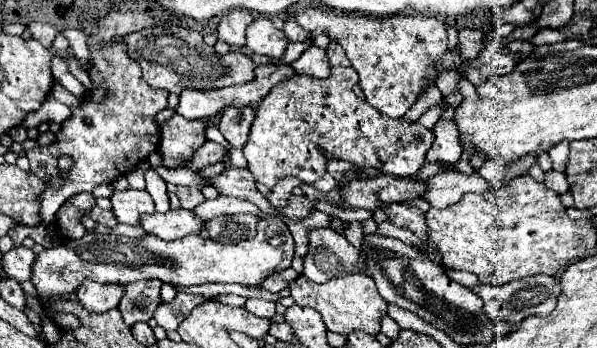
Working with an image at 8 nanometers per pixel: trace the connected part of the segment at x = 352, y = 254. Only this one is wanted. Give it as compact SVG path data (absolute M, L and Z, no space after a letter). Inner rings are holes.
M326 227L312 231L310 249L304 257L304 271L310 281L326 283L350 273L364 273L370 277L366 263L360 265L360 251L338 231Z

